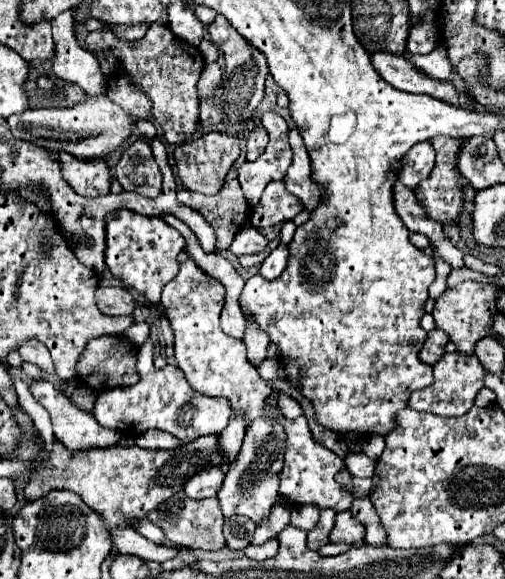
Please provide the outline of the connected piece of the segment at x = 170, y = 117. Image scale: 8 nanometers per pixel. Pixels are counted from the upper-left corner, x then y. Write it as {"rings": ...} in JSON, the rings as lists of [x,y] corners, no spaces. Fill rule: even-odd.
{"rings":[[[151,25],[147,35],[139,41],[121,41],[109,29],[91,31],[85,39],[91,51],[113,49],[121,59],[121,71],[141,87],[141,91],[153,101],[153,115],[159,123],[167,143],[183,143],[197,131],[197,79],[203,71],[203,55],[199,49],[177,39],[169,27]]]}

